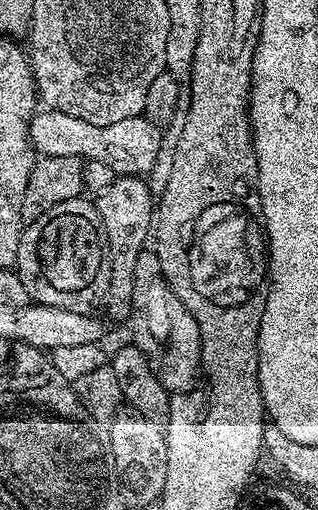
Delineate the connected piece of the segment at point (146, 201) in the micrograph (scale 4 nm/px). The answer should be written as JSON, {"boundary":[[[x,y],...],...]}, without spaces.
{"boundary":[[[117,175],[114,176],[111,187],[107,187],[101,193],[96,194],[95,204],[99,219],[103,223],[105,246],[109,248],[109,282],[103,298],[103,311],[105,309],[106,313],[104,316],[110,322],[113,320],[125,323],[128,322],[131,315],[131,287],[135,287],[135,262],[141,253],[146,252],[145,240],[148,237],[150,240],[151,230],[155,225],[155,197],[154,194],[150,193],[148,184],[141,177]]]}

